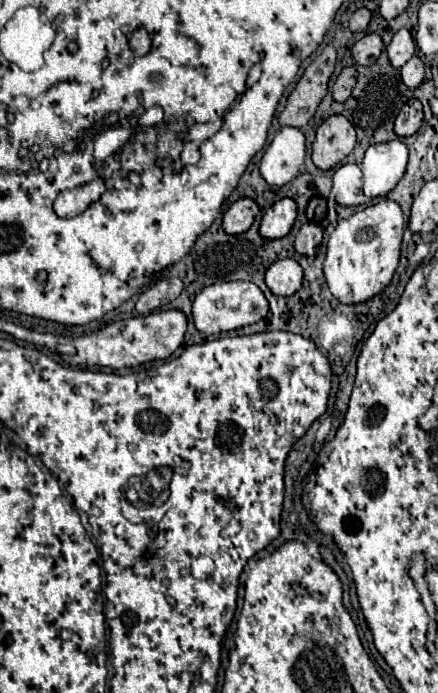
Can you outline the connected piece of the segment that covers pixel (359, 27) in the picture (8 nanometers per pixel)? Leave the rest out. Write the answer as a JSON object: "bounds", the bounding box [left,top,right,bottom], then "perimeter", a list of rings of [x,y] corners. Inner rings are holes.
{"bounds":[350,8,372,32],"perimeter":[[[358,8],[358,10],[352,14],[352,18],[350,18],[350,30],[352,30],[352,32],[362,32],[362,30],[366,30],[366,26],[370,24],[370,18],[372,18],[372,14],[370,14],[368,8]]]}

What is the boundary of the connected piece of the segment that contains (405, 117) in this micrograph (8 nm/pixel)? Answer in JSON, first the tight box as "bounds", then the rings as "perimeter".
{"bounds":[394,98,422,136],"perimeter":[[[412,98],[402,106],[400,114],[396,116],[394,132],[398,136],[412,136],[418,132],[420,124],[422,124],[422,104],[420,104],[420,100]]]}

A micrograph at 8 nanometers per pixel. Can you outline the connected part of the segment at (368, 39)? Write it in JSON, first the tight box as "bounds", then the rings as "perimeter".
{"bounds":[352,34,384,66],"perimeter":[[[366,34],[362,40],[358,40],[352,48],[352,56],[356,60],[356,64],[362,64],[362,66],[370,66],[378,60],[380,52],[382,52],[384,44],[382,44],[382,38],[378,34]]]}

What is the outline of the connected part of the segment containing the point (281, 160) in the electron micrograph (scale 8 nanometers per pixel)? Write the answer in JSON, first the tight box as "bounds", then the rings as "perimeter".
{"bounds":[260,128,306,186],"perimeter":[[[282,128],[260,162],[260,172],[270,186],[284,186],[292,182],[306,156],[306,140],[298,128]]]}

